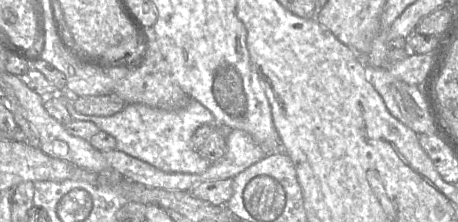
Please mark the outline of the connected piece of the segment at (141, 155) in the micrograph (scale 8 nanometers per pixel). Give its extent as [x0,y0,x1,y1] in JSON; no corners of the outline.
[58,92,217,174]

